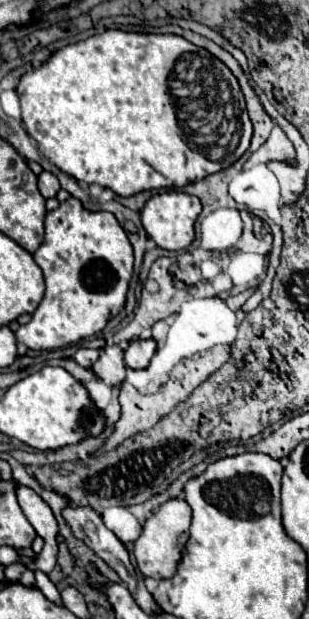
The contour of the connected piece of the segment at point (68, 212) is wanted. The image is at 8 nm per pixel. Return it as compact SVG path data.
M68 198L56 210L46 214L44 226L44 242L32 256L34 262L42 268L46 280L46 294L36 312L32 314L32 320L16 330L16 340L24 342L30 350L56 350L100 332L108 324L112 314L116 316L124 308L134 264L132 246L128 244L124 230L110 212L88 212L80 200Z

